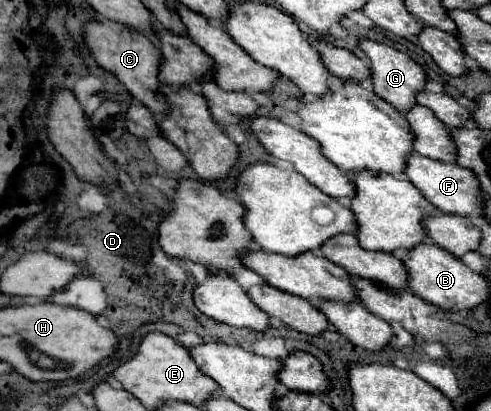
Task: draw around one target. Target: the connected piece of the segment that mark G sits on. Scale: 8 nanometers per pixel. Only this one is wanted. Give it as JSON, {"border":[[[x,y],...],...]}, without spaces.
{"border":[[[360,38],[358,48],[370,60],[370,72],[372,72],[370,78],[372,78],[372,84],[374,84],[374,92],[380,98],[384,98],[390,106],[394,106],[398,112],[406,112],[408,108],[412,108],[416,104],[416,100],[414,100],[416,90],[422,90],[424,82],[426,82],[424,70],[408,54],[394,50],[386,44],[380,44],[380,42],[374,42],[374,40],[368,40],[368,38]]]}

